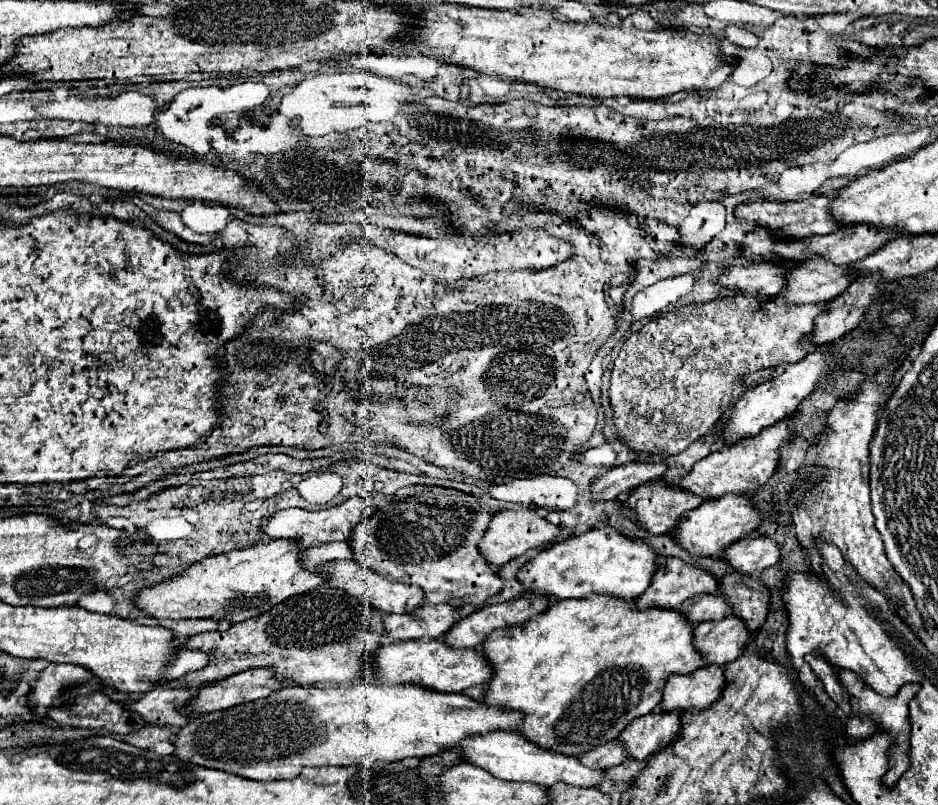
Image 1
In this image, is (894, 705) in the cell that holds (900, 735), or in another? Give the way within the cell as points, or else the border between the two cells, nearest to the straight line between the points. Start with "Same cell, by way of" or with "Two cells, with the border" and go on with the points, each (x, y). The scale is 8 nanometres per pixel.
Same cell, by way of (896, 720)

